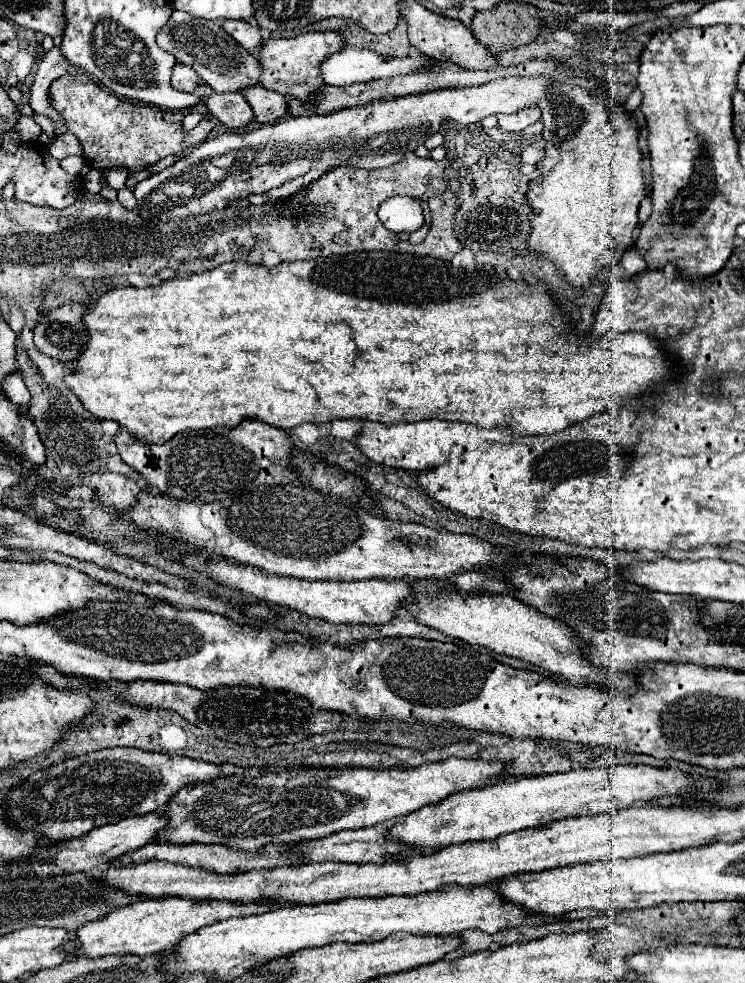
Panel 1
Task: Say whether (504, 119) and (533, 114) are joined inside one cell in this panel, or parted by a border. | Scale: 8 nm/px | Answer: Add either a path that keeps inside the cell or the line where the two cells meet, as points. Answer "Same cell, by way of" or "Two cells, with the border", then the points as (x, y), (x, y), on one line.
Same cell, by way of (532, 119)

